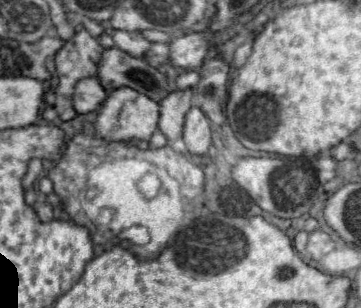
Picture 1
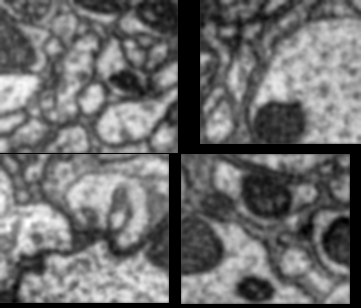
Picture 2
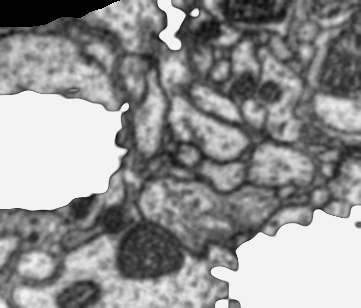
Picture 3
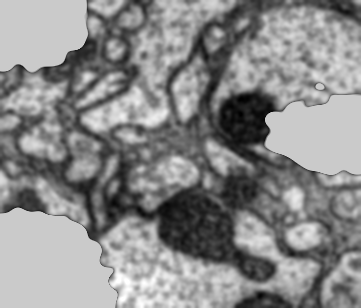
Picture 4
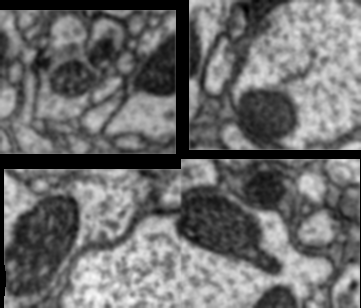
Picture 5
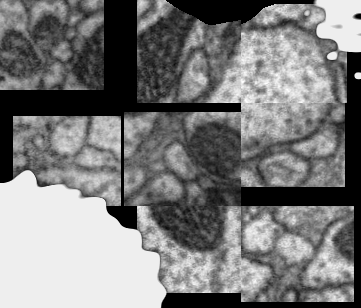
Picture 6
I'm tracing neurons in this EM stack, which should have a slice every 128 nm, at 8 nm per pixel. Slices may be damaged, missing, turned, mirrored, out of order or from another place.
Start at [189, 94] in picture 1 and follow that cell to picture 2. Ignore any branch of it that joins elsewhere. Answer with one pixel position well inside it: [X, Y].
[167, 135]

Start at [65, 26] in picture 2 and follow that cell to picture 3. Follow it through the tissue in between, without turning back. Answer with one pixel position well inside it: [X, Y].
[306, 33]

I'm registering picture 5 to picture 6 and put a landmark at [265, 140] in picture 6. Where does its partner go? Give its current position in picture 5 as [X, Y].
[333, 128]

